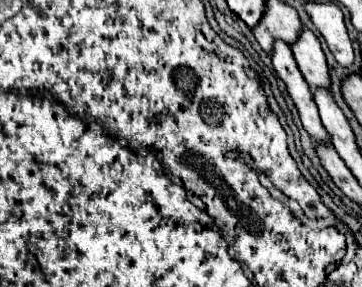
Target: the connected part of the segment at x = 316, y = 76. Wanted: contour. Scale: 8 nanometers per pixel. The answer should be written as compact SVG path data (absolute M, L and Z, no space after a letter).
M303 28L297 44L291 46L291 50L309 86L325 86L325 90L331 90L331 78L329 78L325 52L321 50L317 36L309 28Z

